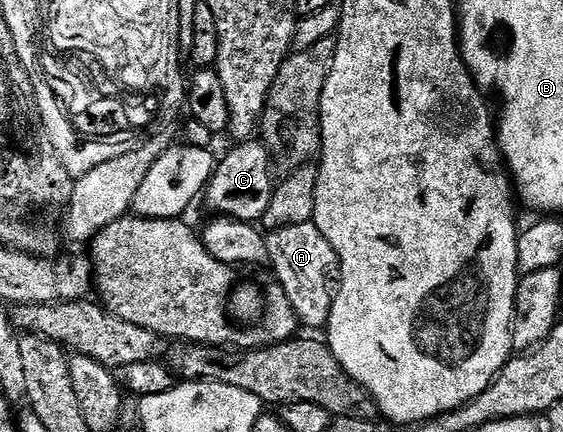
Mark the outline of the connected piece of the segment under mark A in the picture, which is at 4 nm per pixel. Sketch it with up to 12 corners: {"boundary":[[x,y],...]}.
{"boundary":[[314,222],[274,229],[267,258],[300,325],[324,329],[339,258]]}

